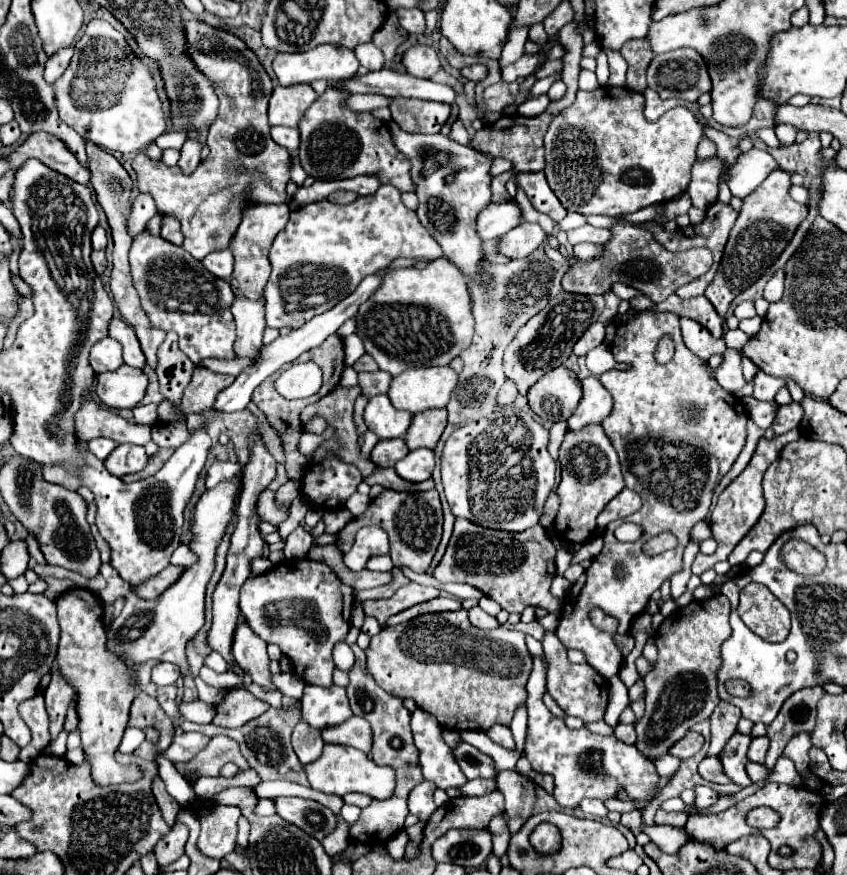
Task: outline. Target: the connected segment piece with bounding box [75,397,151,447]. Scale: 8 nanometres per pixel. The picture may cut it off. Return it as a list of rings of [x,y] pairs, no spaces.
[[[93,397],[83,401],[83,407],[75,417],[75,425],[79,431],[79,447],[87,447],[95,437],[110,438],[116,445],[147,445],[151,441],[151,427],[125,421],[117,413],[101,409]]]

